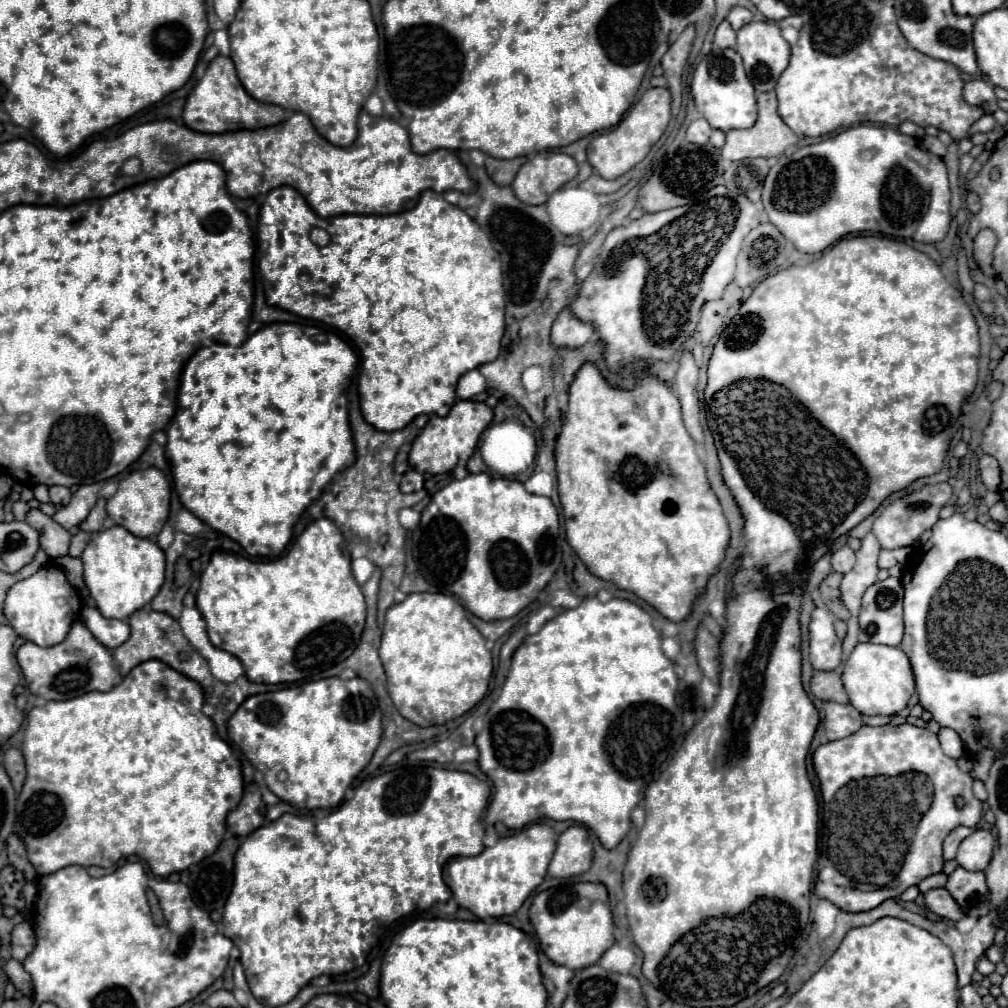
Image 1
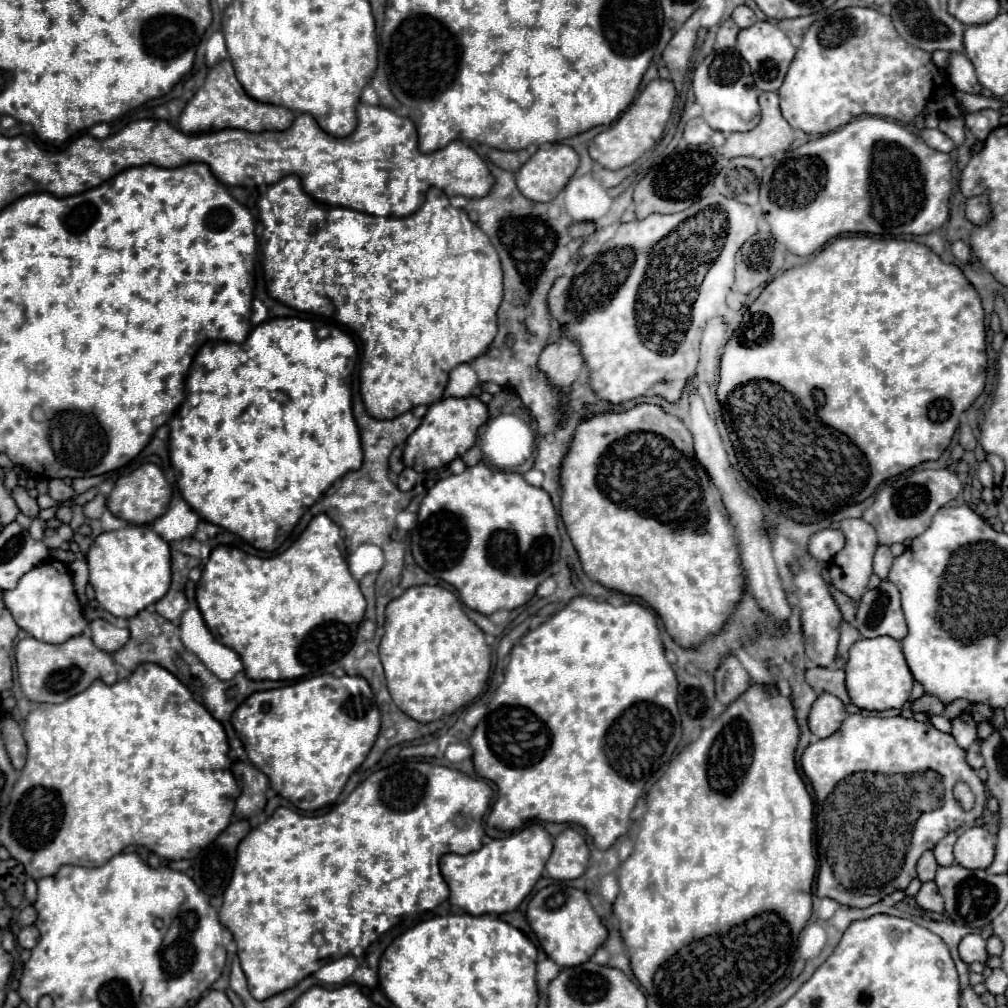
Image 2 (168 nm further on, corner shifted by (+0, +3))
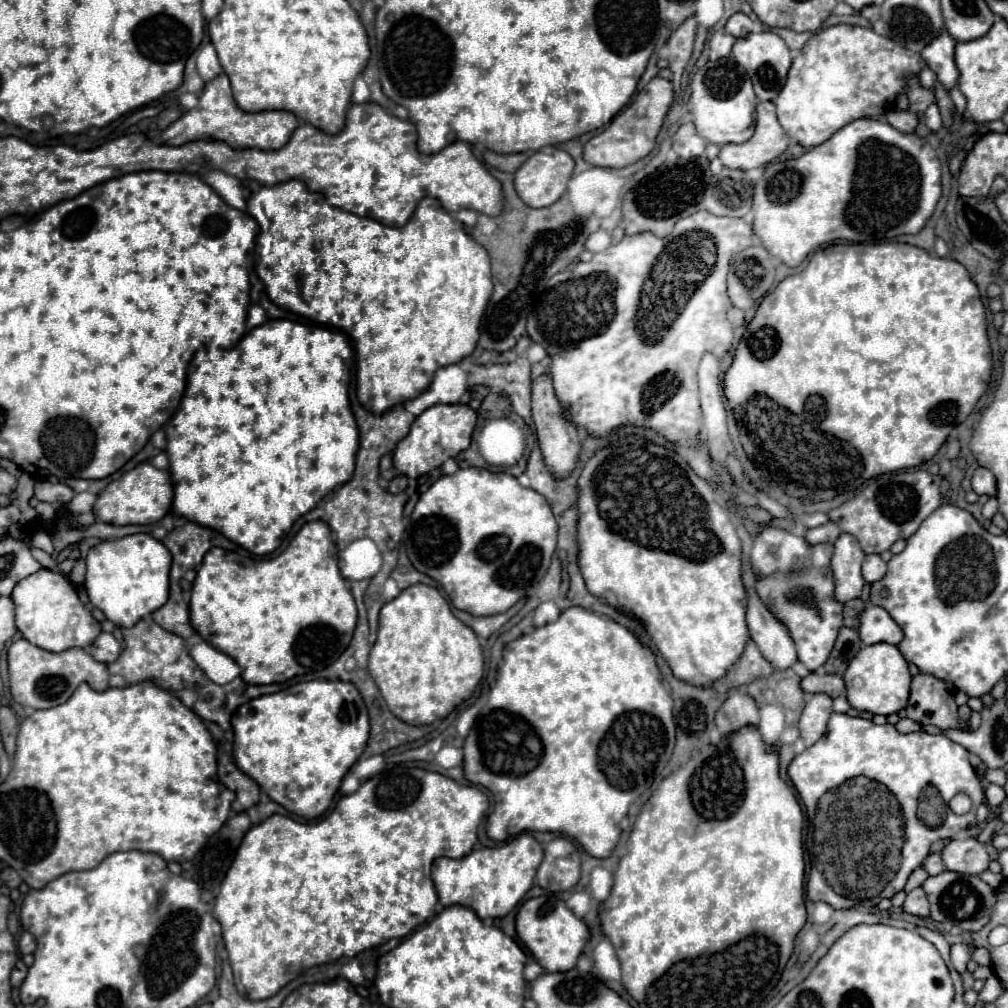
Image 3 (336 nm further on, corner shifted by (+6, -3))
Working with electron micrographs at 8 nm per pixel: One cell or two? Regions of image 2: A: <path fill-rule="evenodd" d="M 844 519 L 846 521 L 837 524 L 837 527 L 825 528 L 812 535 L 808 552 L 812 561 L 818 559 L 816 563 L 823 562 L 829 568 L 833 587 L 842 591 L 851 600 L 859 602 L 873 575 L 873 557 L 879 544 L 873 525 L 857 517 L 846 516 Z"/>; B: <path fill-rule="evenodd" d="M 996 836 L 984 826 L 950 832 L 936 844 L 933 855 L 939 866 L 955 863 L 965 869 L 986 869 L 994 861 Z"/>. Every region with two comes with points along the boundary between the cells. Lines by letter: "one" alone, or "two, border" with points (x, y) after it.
A: two, border (837, 526), (845, 538), (845, 545), (827, 566)
B: two, border (958, 831), (958, 836), (952, 849), (956, 862)

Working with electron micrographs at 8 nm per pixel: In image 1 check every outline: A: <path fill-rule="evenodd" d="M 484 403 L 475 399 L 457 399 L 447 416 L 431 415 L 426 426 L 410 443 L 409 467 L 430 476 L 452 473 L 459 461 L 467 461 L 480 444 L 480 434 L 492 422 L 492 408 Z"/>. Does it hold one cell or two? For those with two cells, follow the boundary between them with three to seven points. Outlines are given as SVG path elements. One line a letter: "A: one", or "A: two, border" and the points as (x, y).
A: one

